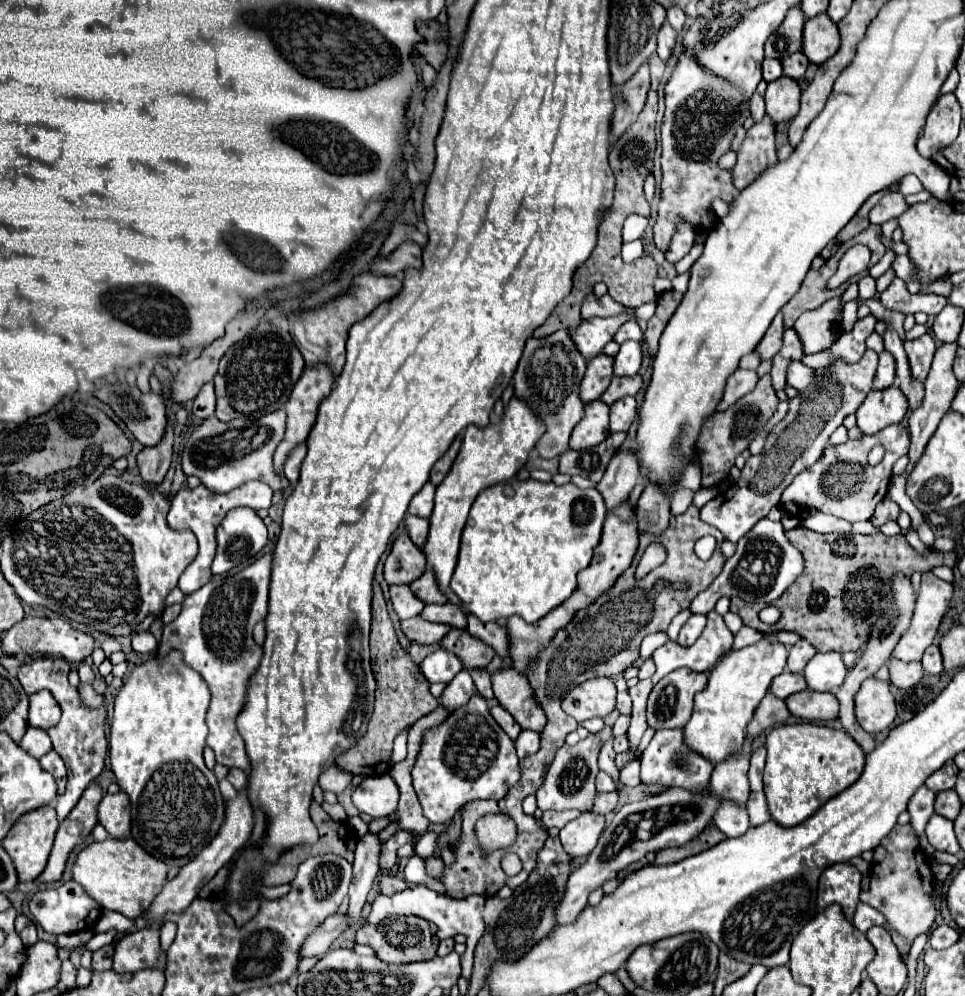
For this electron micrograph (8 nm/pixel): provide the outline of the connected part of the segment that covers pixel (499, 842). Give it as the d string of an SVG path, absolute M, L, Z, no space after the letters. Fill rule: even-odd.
M489 815L477 823L477 837L485 851L509 847L515 841L515 821L503 815Z

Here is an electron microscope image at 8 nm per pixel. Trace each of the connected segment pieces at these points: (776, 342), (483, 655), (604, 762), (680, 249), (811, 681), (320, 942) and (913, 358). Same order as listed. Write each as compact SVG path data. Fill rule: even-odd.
M779 313L773 323L769 325L769 331L765 333L765 339L761 339L761 343L755 347L755 353L759 355L761 361L771 359L779 349L781 349L781 337L783 337L783 315Z
M451 629L443 637L441 647L457 653L457 657L463 661L465 669L487 667L491 663L491 659L495 657L493 647L489 647L481 639L475 639L473 635L469 635L467 629Z
M609 740L601 748L598 757L598 766L603 771L607 771L613 780L620 784L620 771L616 766L614 753L613 741Z
M679 223L677 231L673 233L673 239L669 243L669 249L665 251L665 259L669 263L677 263L679 259L683 259L689 249L693 247L693 237L695 237L695 229L689 223Z
M817 653L805 667L805 679L813 691L835 691L847 675L839 653Z
M343 915L327 917L301 945L301 957L321 957L331 949L331 943L347 929L347 919Z
M925 333L919 339L907 339L905 341L905 353L911 365L911 375L917 381L925 381L927 373L931 369L931 361L935 355L935 345L933 345L933 337L929 333Z

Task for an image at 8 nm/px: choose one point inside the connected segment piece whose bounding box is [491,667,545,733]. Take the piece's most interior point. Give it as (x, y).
(511, 689)

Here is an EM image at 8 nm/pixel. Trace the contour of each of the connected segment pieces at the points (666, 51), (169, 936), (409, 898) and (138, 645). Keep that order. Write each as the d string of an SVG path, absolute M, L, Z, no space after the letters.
M665 21L665 23L661 25L659 35L657 35L657 55L659 55L663 61L667 61L667 59L671 57L671 51L673 51L673 47L675 47L675 43L677 43L677 33L675 33L673 27L669 25L669 21Z
M165 923L165 925L161 927L161 947L163 947L163 949L167 949L167 947L173 943L175 931L177 931L177 925L175 925L175 923Z
M409 885L405 891L399 891L391 897L387 895L377 895L371 903L371 913L367 917L367 921L371 925L379 925L381 919L393 915L417 915L427 919L429 923L433 923L437 927L437 937L439 939L447 939L447 937L455 937L455 935L465 935L467 937L467 951L465 955L461 955L461 965L463 965L463 977L469 979L471 971L473 971L473 951L477 941L481 939L485 925L483 925L483 905L485 905L485 897L481 895L469 895L465 899L453 899L453 897L445 897L435 893L433 889L425 887L425 885Z
M149 631L135 633L133 639L131 639L131 647L133 647L137 653L145 653L145 655L157 653L157 641L155 641L155 637L153 637Z

